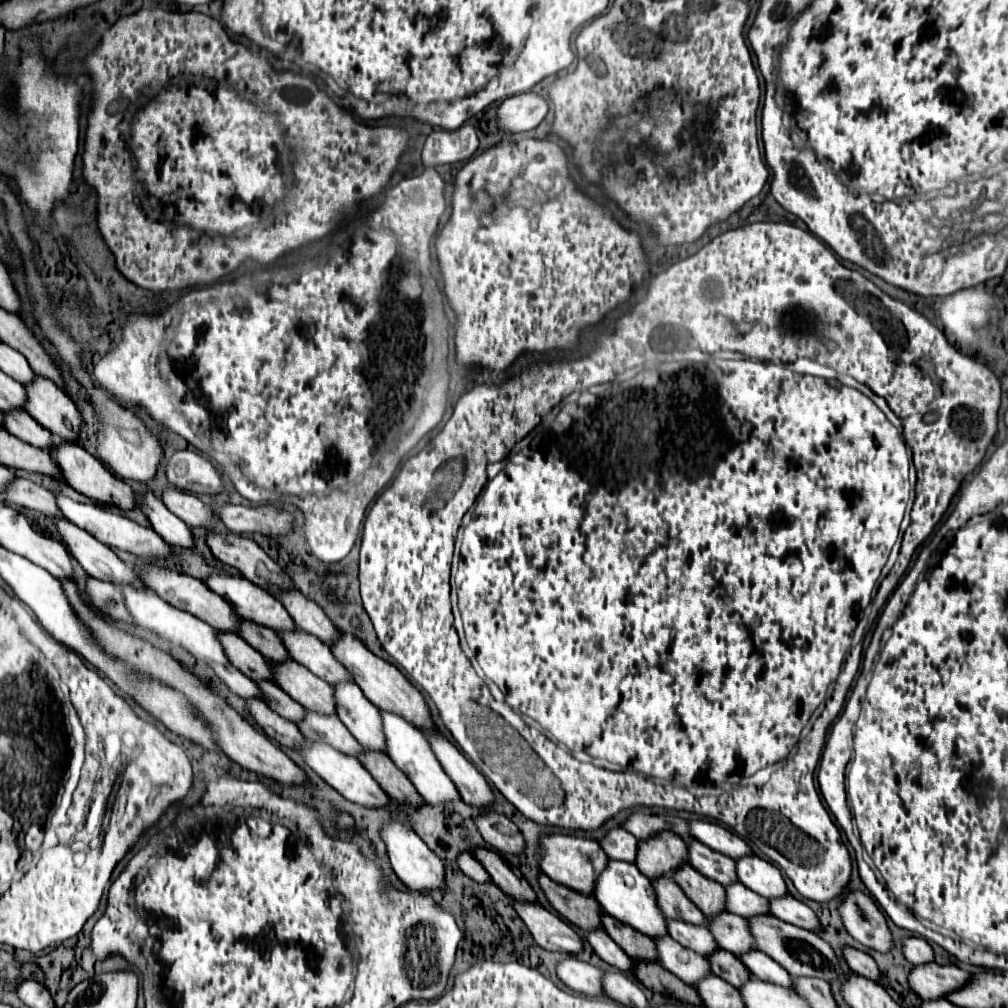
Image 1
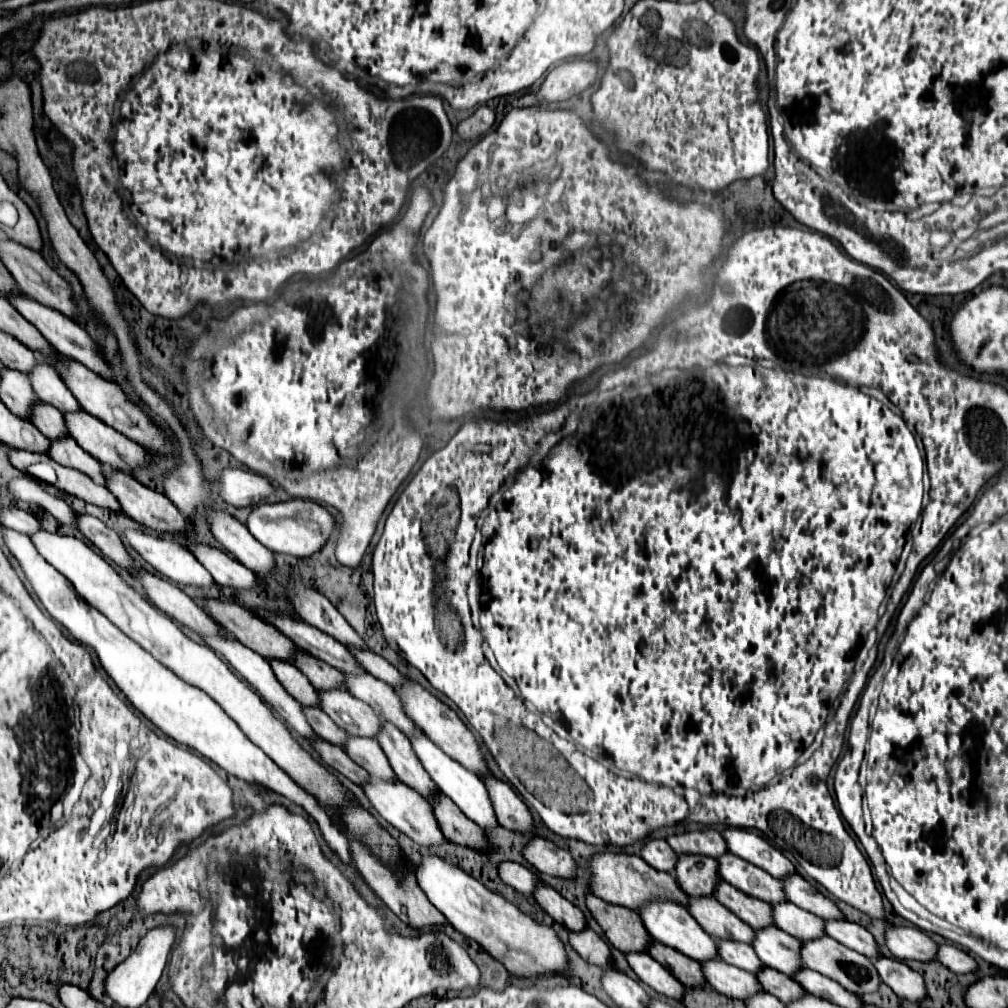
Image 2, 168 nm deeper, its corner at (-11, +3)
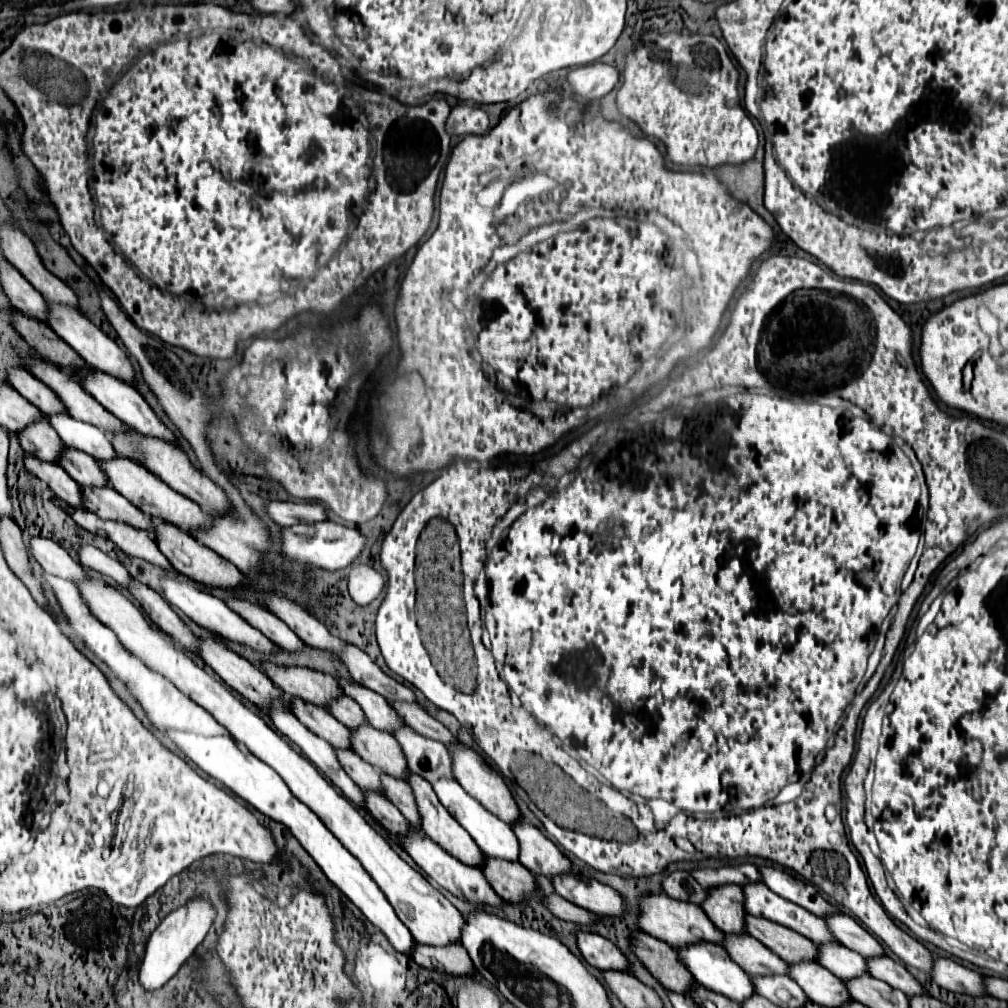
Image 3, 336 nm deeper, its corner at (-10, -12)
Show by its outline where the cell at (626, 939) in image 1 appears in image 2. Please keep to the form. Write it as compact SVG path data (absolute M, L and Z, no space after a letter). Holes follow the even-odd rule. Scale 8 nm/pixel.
M651 941L647 947L647 953L655 961L659 961L683 985L707 985L703 981L703 975L699 973L699 963L693 961L691 957L687 957L659 941Z

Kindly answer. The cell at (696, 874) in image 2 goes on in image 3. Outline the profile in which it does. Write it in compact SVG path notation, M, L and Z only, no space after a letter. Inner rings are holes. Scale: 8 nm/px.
M736 884L718 886L708 892L702 910L724 934L744 934L746 932L746 910L744 894Z

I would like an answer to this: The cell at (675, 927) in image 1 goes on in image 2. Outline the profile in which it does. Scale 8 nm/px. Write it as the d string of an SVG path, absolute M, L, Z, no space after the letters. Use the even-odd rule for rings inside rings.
M715 939L715 943L717 943L719 957L739 969L747 969L747 971L755 973L755 969L759 969L759 965L763 965L759 961L759 957L755 957L755 951L751 949L751 945L747 945L747 943L731 941L731 939Z

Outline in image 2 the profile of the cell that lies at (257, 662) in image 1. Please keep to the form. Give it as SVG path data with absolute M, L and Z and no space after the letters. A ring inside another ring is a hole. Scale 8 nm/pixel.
M269 659L269 665L291 697L295 697L301 705L315 705L315 689L307 681L307 677L299 669L295 669L295 665L281 659Z

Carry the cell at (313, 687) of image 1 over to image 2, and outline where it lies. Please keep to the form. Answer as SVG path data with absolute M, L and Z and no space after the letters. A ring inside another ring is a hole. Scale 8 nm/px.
M343 687L317 693L321 711L325 711L345 733L359 737L375 737L381 717L367 703L351 697L351 693L347 693L347 689Z

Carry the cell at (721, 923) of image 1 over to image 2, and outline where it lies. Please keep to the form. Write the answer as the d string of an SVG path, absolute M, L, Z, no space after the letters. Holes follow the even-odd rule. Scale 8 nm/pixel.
M773 925L757 929L751 947L765 965L771 965L785 975L791 973L791 969L801 969L799 959L795 957L795 937Z

